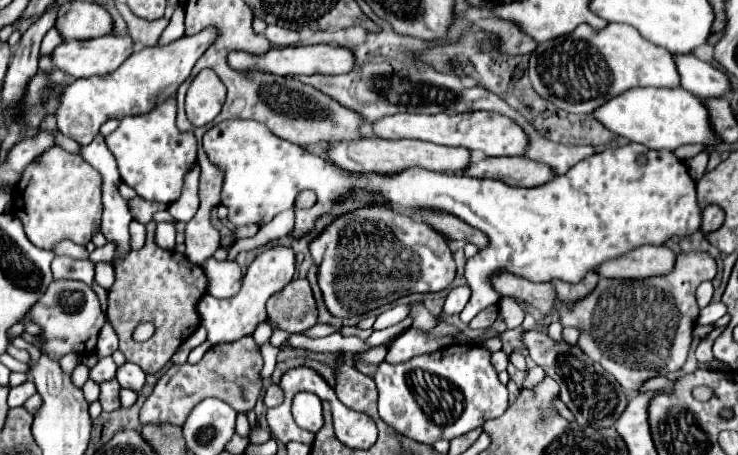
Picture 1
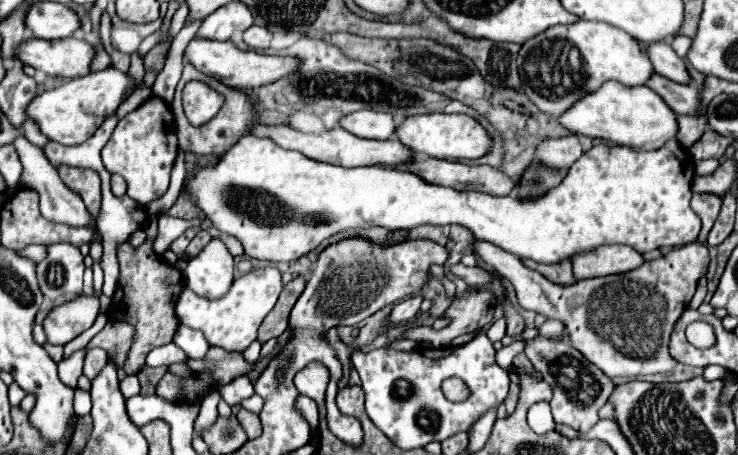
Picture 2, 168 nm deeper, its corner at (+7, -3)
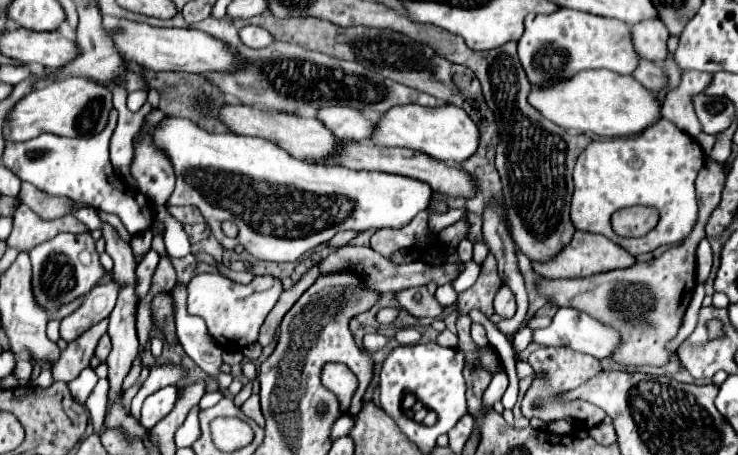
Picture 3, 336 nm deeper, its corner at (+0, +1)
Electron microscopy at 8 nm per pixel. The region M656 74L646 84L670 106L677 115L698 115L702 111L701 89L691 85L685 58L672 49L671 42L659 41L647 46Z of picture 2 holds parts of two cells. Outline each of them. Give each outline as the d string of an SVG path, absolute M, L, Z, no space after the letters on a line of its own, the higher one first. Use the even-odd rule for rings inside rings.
M659 41L647 46L650 61L656 74L676 83L689 85L692 81L688 69L686 69L685 58L679 57L672 49L671 42Z
M654 74L647 83L677 115L698 115L702 111L701 89L694 85L683 85Z

